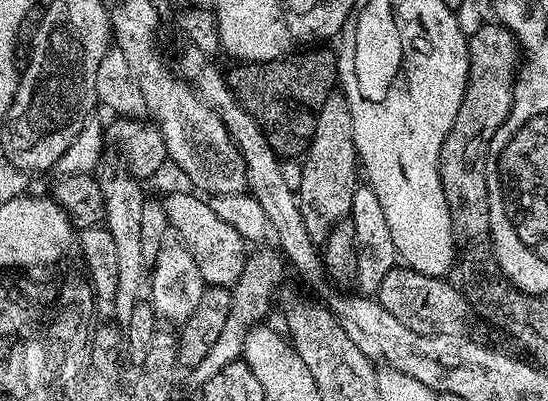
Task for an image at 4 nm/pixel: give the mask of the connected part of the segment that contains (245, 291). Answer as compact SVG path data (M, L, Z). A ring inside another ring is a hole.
M269 246L258 247L254 252L257 253L254 256L252 253L246 259L243 274L238 278L236 284L232 285L233 305L227 314L227 322L223 326L223 331L219 333L219 338L215 341L215 346L211 346L207 358L203 358L203 362L199 362L199 366L195 366L191 370L191 376L193 376L195 382L194 385L205 384L207 378L219 374L219 370L223 370L223 366L242 359L245 350L245 339L250 328L266 319L265 315L268 314L269 307L273 304L273 295L276 294L277 287L280 286L281 279L285 276L285 268L287 272L286 261L280 251L274 250Z

